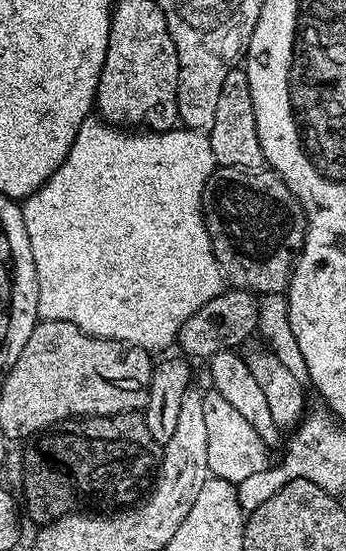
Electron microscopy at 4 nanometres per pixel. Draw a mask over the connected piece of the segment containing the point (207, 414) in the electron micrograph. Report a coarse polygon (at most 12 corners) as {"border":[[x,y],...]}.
{"border":[[214,389],[203,397],[207,470],[238,484],[269,447]]}

